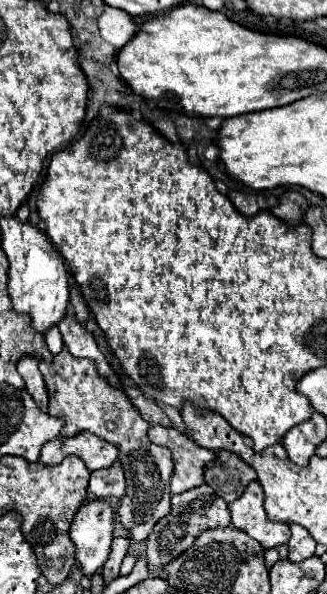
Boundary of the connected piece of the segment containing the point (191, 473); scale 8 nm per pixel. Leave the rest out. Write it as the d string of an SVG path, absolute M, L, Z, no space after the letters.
M164 429L162 441L158 445L164 445L172 451L174 459L174 477L172 477L172 493L184 493L188 489L204 485L204 469L208 463L216 461L216 453L208 451L204 447L198 447L194 441L178 433L176 429Z

